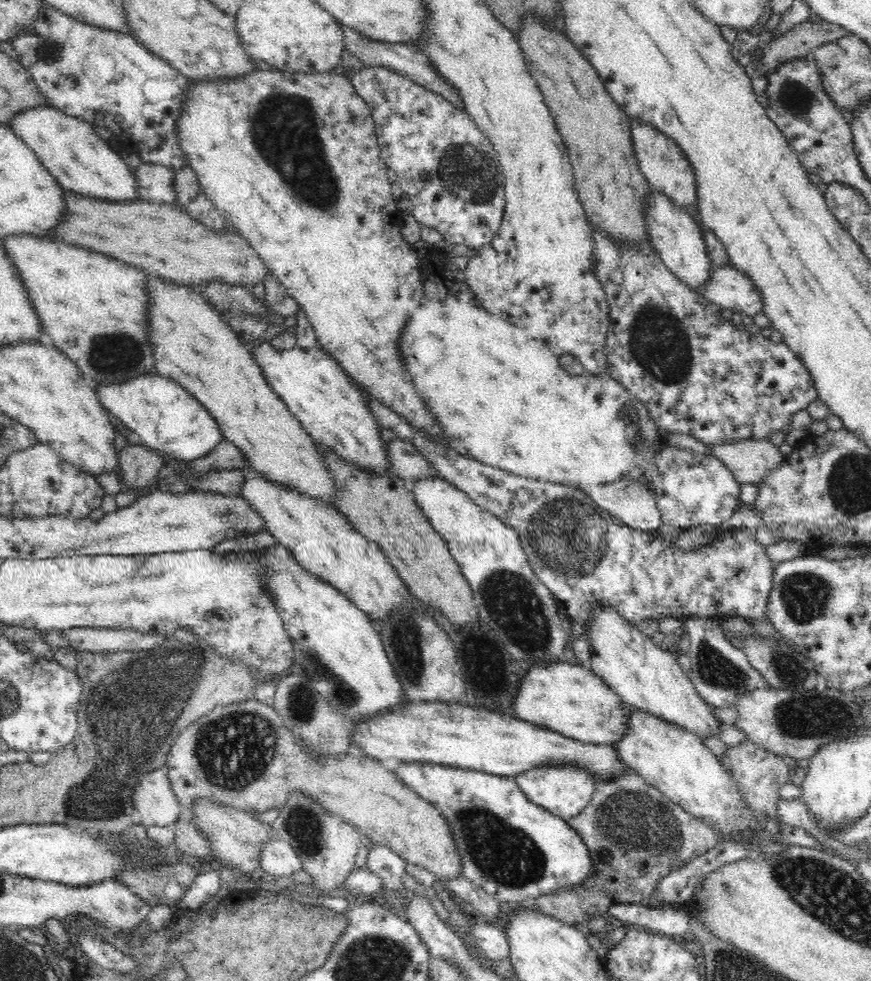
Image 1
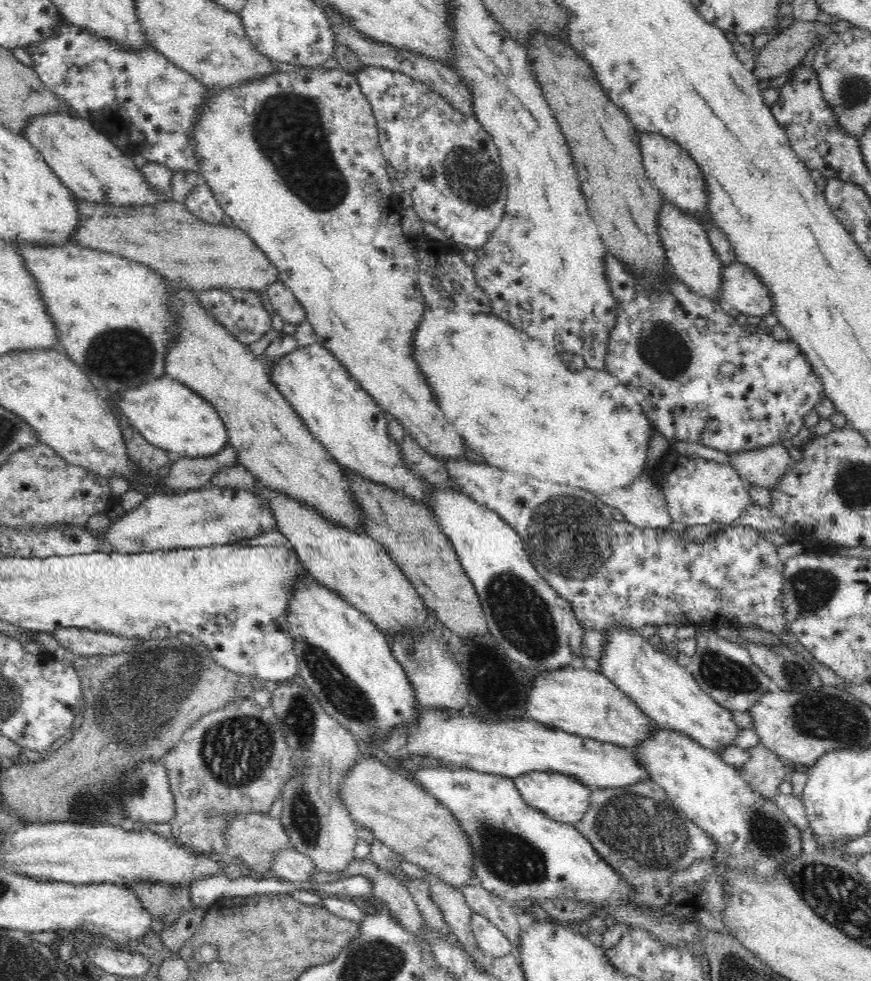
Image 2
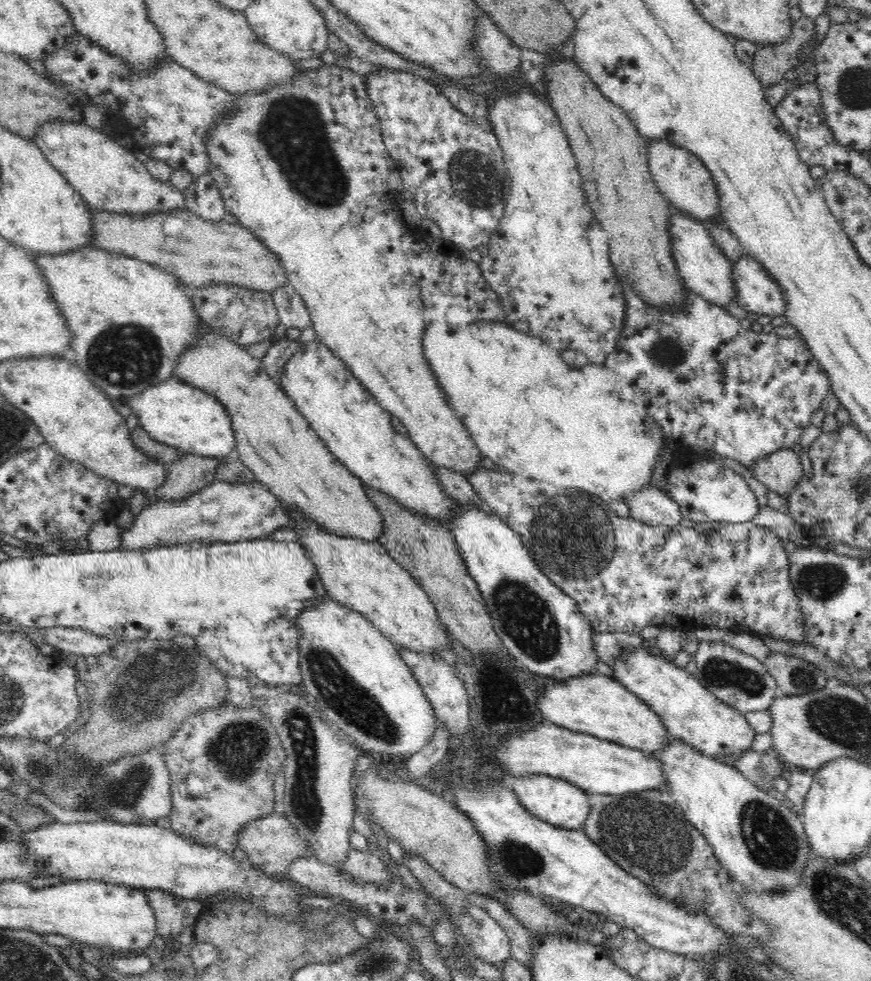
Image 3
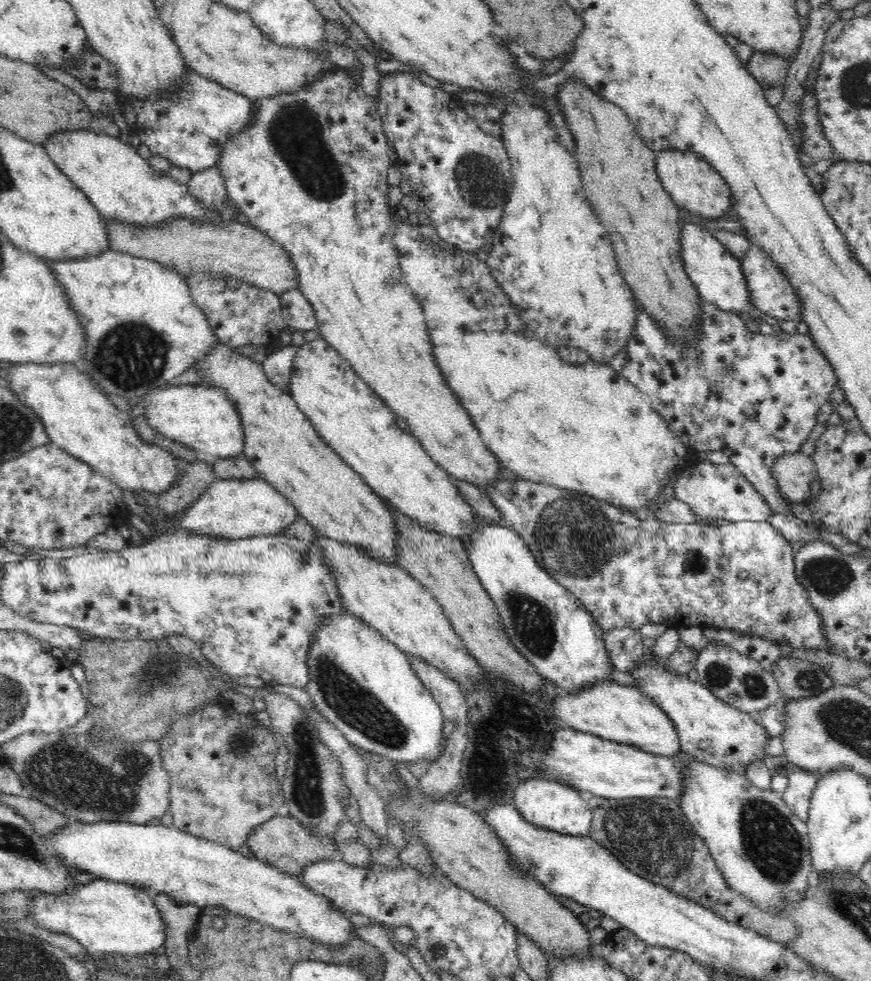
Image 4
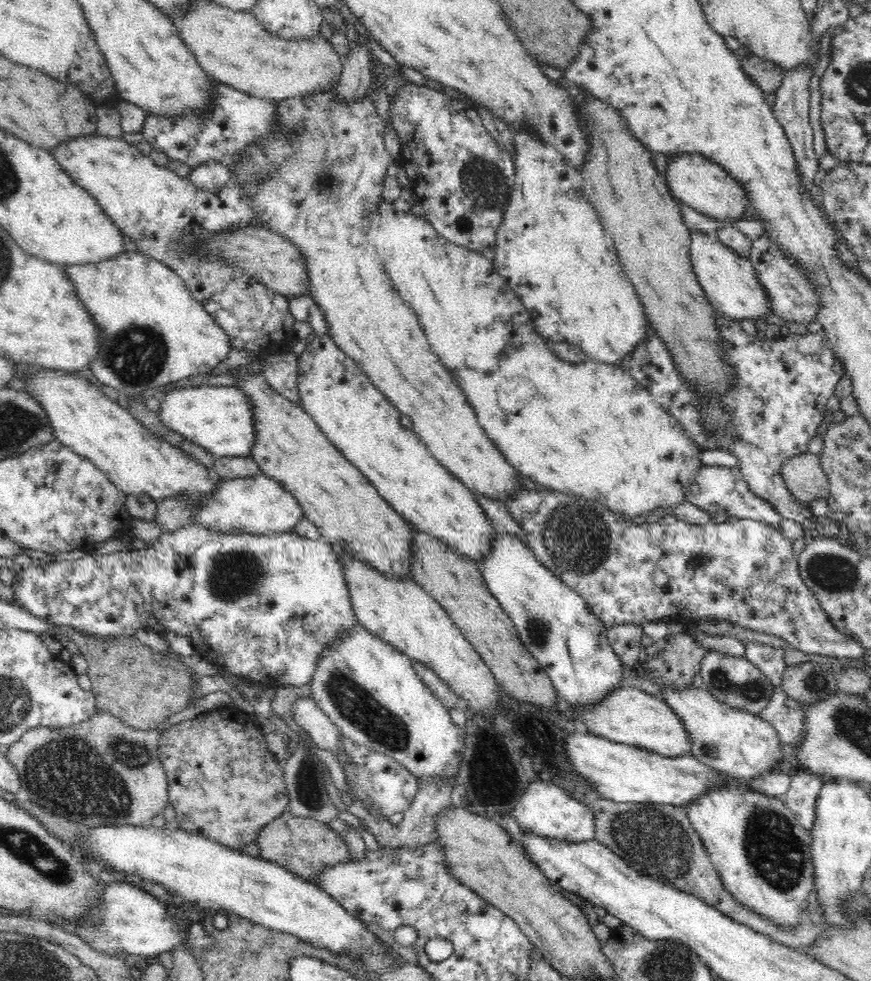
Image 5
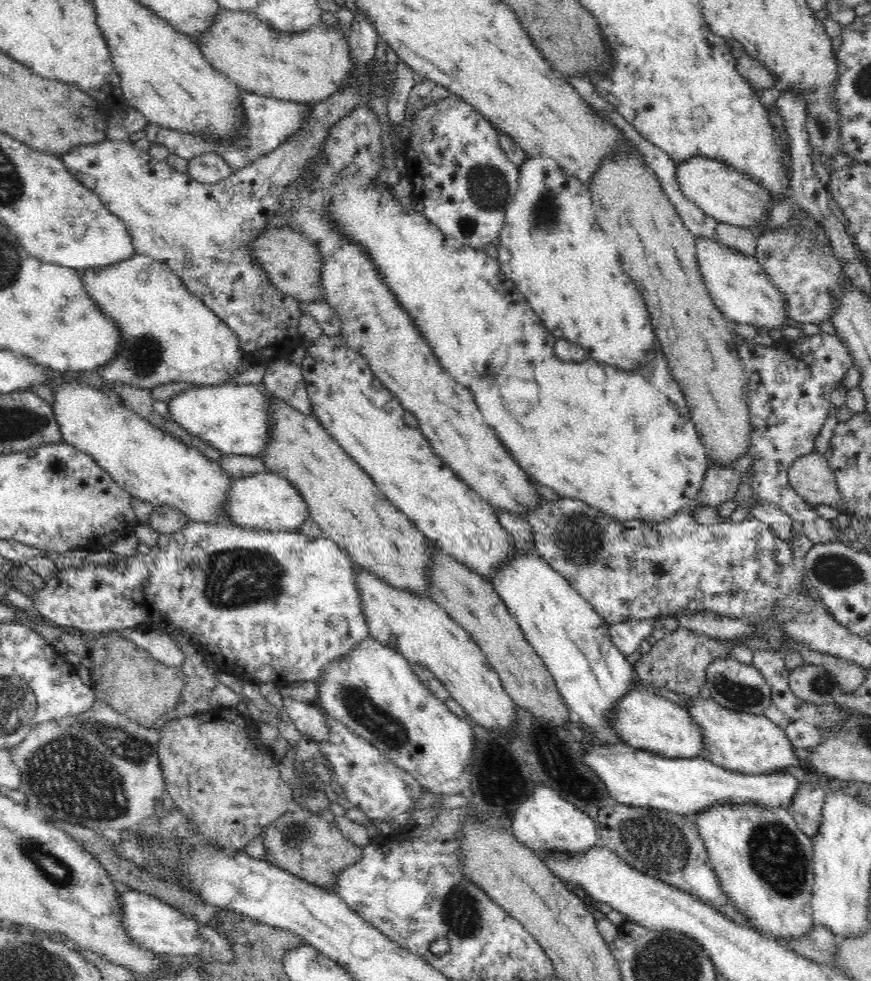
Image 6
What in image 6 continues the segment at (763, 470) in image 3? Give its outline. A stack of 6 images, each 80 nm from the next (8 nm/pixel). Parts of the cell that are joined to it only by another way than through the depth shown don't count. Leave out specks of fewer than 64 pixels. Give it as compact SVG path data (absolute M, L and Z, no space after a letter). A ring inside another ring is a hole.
M816 452L796 458L788 470L792 489L808 504L826 504L838 508L842 495L828 460Z

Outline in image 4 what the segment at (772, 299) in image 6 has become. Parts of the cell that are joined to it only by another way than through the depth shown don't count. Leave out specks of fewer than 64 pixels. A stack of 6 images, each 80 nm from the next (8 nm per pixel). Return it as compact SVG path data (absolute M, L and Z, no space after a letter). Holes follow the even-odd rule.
M684 216L680 223L682 243L680 256L683 267L702 300L729 313L748 312L752 308L751 298L747 282L744 280L741 260L732 256L704 225L693 222L688 216Z

